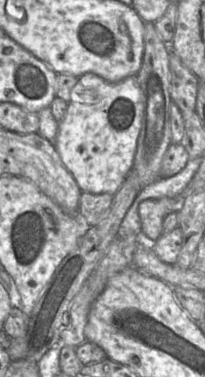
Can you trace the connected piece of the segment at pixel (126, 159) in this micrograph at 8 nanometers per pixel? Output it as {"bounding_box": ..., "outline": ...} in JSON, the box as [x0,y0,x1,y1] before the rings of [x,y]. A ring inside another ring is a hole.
{"bounding_box":[55,74,141,195],"outline":[[[96,74],[81,75],[71,91],[68,108],[58,125],[55,148],[82,192],[114,195],[132,171],[141,124],[141,91],[136,76],[110,83]]]}

